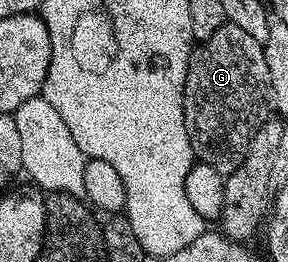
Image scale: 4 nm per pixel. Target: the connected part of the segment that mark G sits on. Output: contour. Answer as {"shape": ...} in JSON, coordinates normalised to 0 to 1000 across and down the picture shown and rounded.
{"shape":[[[781,84],[719,153],[663,195],[632,347],[632,431],[677,615],[736,634],[736,649],[795,664],[823,649],[854,599],[854,561],[889,496],[924,469],[944,427],[938,286],[917,221],[913,156],[875,145],[833,99]]]}

